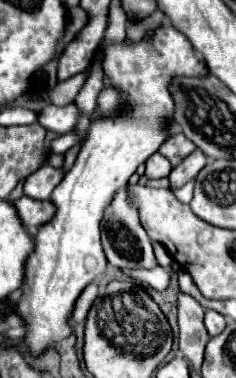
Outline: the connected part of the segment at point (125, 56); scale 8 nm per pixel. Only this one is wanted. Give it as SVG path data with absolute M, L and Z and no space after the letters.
M160 26L150 42L116 44L104 52L104 74L120 88L126 108L120 116L92 122L74 166L52 192L56 216L34 236L36 250L26 264L26 280L16 312L24 316L28 332L24 344L32 356L40 356L48 346L66 338L72 330L68 318L80 292L106 270L108 262L100 244L100 220L114 194L128 184L136 168L158 152L166 138L166 120L172 120L172 96L168 82L174 76L202 76L206 64L198 60L190 40L174 26Z

